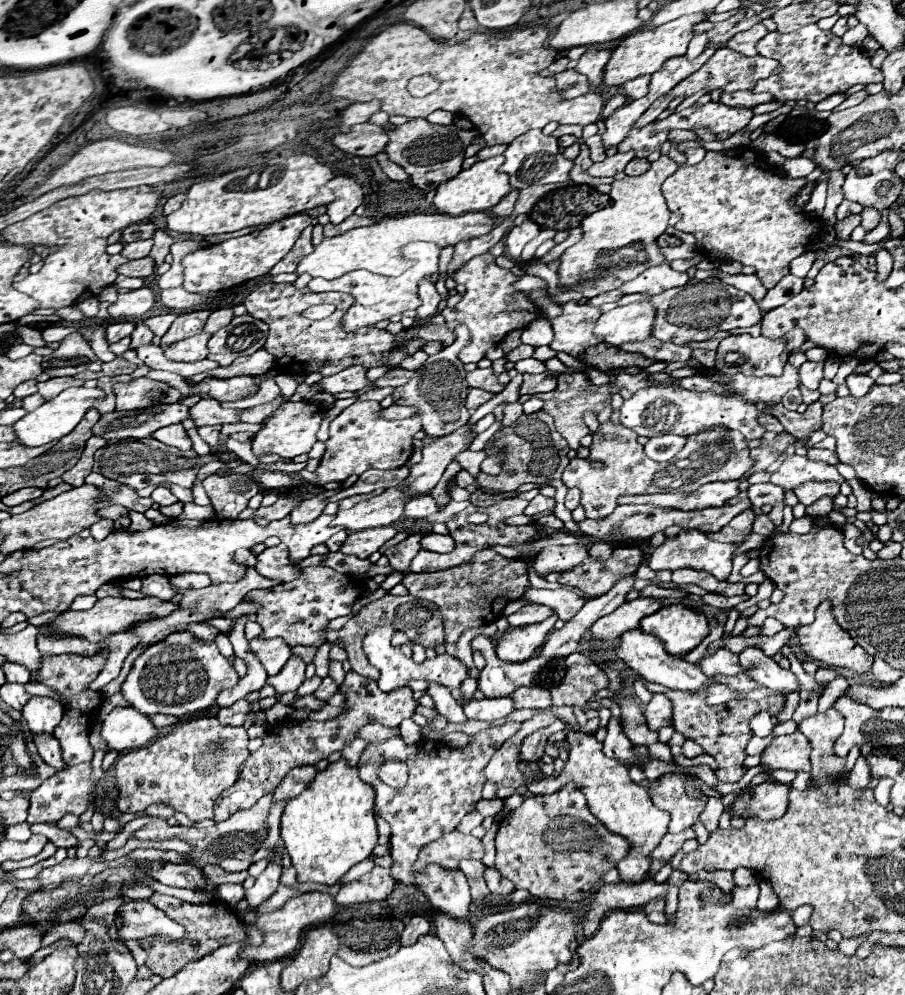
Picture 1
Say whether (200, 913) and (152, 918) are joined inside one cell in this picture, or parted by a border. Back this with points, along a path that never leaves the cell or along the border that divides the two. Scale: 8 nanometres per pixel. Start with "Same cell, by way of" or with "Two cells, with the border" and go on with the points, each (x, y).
Two cells, with the border (185, 935), (185, 927), (175, 922), (175, 920), (171, 920), (162, 910), (155, 908), (155, 905), (151, 904), (149, 899)

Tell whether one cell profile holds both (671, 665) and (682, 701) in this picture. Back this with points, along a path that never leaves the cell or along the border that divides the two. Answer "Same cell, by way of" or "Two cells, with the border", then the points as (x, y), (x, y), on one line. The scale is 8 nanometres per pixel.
Two cells, with the border (644, 680), (660, 684), (671, 690), (702, 694), (704, 695), (705, 702), (711, 706), (737, 699)

